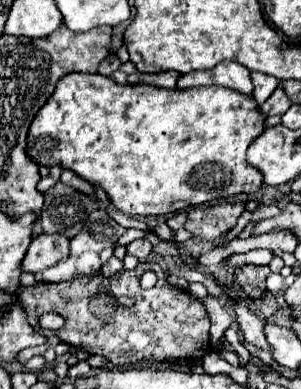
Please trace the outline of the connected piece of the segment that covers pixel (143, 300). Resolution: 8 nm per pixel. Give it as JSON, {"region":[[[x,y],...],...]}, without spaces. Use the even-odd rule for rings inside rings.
{"region":[[[140,262],[134,270],[122,270],[110,278],[96,272],[92,276],[76,278],[70,282],[38,282],[36,286],[20,286],[20,290],[16,290],[16,296],[28,316],[28,324],[34,330],[38,332],[42,330],[38,324],[38,318],[42,314],[56,312],[66,320],[66,324],[54,332],[62,342],[86,350],[88,354],[104,356],[114,366],[130,366],[138,362],[162,362],[166,356],[176,356],[180,360],[200,360],[212,350],[208,334],[210,318],[204,304],[198,298],[194,298],[188,290],[180,290],[168,284],[164,270],[154,262]],[[148,270],[156,272],[158,282],[154,288],[142,290],[140,278]]]}

